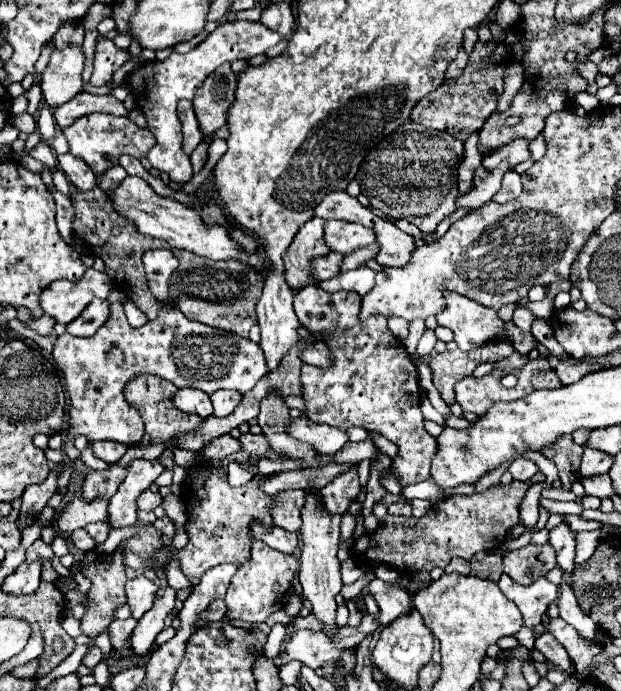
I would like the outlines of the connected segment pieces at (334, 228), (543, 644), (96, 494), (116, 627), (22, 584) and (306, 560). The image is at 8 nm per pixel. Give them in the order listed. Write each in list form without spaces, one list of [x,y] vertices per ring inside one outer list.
[[[331,220],[325,224],[323,242],[333,252],[349,254],[365,246],[371,246],[375,242],[375,236],[371,228],[365,228],[361,224],[347,224],[341,220]]]
[[[545,632],[541,636],[535,638],[535,648],[539,652],[543,652],[543,656],[555,664],[555,668],[567,672],[567,674],[573,674],[573,664],[569,660],[569,654],[565,652],[565,648],[557,642],[557,638],[551,634],[551,632]]]
[[[111,464],[103,472],[89,472],[83,482],[83,488],[81,488],[81,498],[87,502],[95,500],[95,498],[109,500],[113,496],[113,492],[117,492],[123,478],[125,478],[125,468],[121,468],[117,464]]]
[[[135,618],[113,620],[109,624],[109,638],[111,638],[115,654],[121,654],[121,656],[131,654],[131,650],[129,650],[129,638],[131,638],[131,632],[133,632],[135,624],[137,624]]]
[[[47,560],[23,562],[13,574],[9,574],[3,582],[3,590],[9,594],[31,594],[37,590],[41,580],[41,568]]]
[[[307,490],[307,504],[301,512],[303,516],[303,526],[301,526],[301,540],[303,540],[303,550],[301,550],[301,566],[299,566],[299,582],[303,586],[303,596],[313,604],[313,616],[323,624],[323,634],[333,636],[337,632],[337,602],[335,596],[341,592],[343,582],[341,582],[341,564],[337,560],[337,550],[339,550],[339,524],[341,516],[329,516],[325,508],[319,504],[319,490]]]

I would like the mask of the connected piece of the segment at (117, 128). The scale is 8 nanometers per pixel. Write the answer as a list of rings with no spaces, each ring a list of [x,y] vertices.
[[[89,114],[89,116],[81,116],[71,126],[63,128],[63,136],[69,142],[69,152],[73,156],[83,158],[89,164],[89,168],[93,168],[93,172],[97,176],[101,176],[105,170],[115,166],[117,158],[121,154],[143,158],[143,156],[147,156],[147,152],[155,144],[153,134],[147,128],[139,128],[129,118],[113,116],[113,114]]]

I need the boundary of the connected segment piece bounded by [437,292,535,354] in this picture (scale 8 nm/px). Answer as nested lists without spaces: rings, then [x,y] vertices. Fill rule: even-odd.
[[[445,292],[445,300],[447,300],[447,306],[445,310],[437,316],[437,322],[439,326],[445,326],[449,328],[453,334],[455,334],[455,342],[461,350],[469,352],[473,348],[479,348],[481,344],[493,340],[495,336],[507,336],[513,340],[513,346],[519,354],[529,354],[533,348],[535,348],[535,338],[531,336],[531,332],[523,332],[519,330],[513,322],[503,322],[497,318],[497,312],[493,308],[485,308],[473,300],[469,300],[467,296],[461,296],[457,292]]]

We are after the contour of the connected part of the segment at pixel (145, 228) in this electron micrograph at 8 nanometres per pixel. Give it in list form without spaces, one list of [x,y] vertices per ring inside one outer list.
[[[127,176],[117,188],[107,190],[107,196],[111,198],[115,212],[121,214],[123,218],[127,218],[137,228],[139,234],[161,238],[171,248],[185,248],[185,250],[197,252],[199,256],[207,256],[207,258],[213,258],[213,260],[239,258],[239,260],[245,260],[245,262],[253,264],[257,270],[263,270],[265,260],[261,256],[257,256],[257,254],[251,254],[251,256],[241,254],[239,246],[229,238],[229,234],[227,234],[227,230],[223,226],[205,226],[201,222],[199,212],[179,204],[173,198],[163,198],[163,196],[155,194],[153,188],[145,180],[141,180],[137,176]]]

